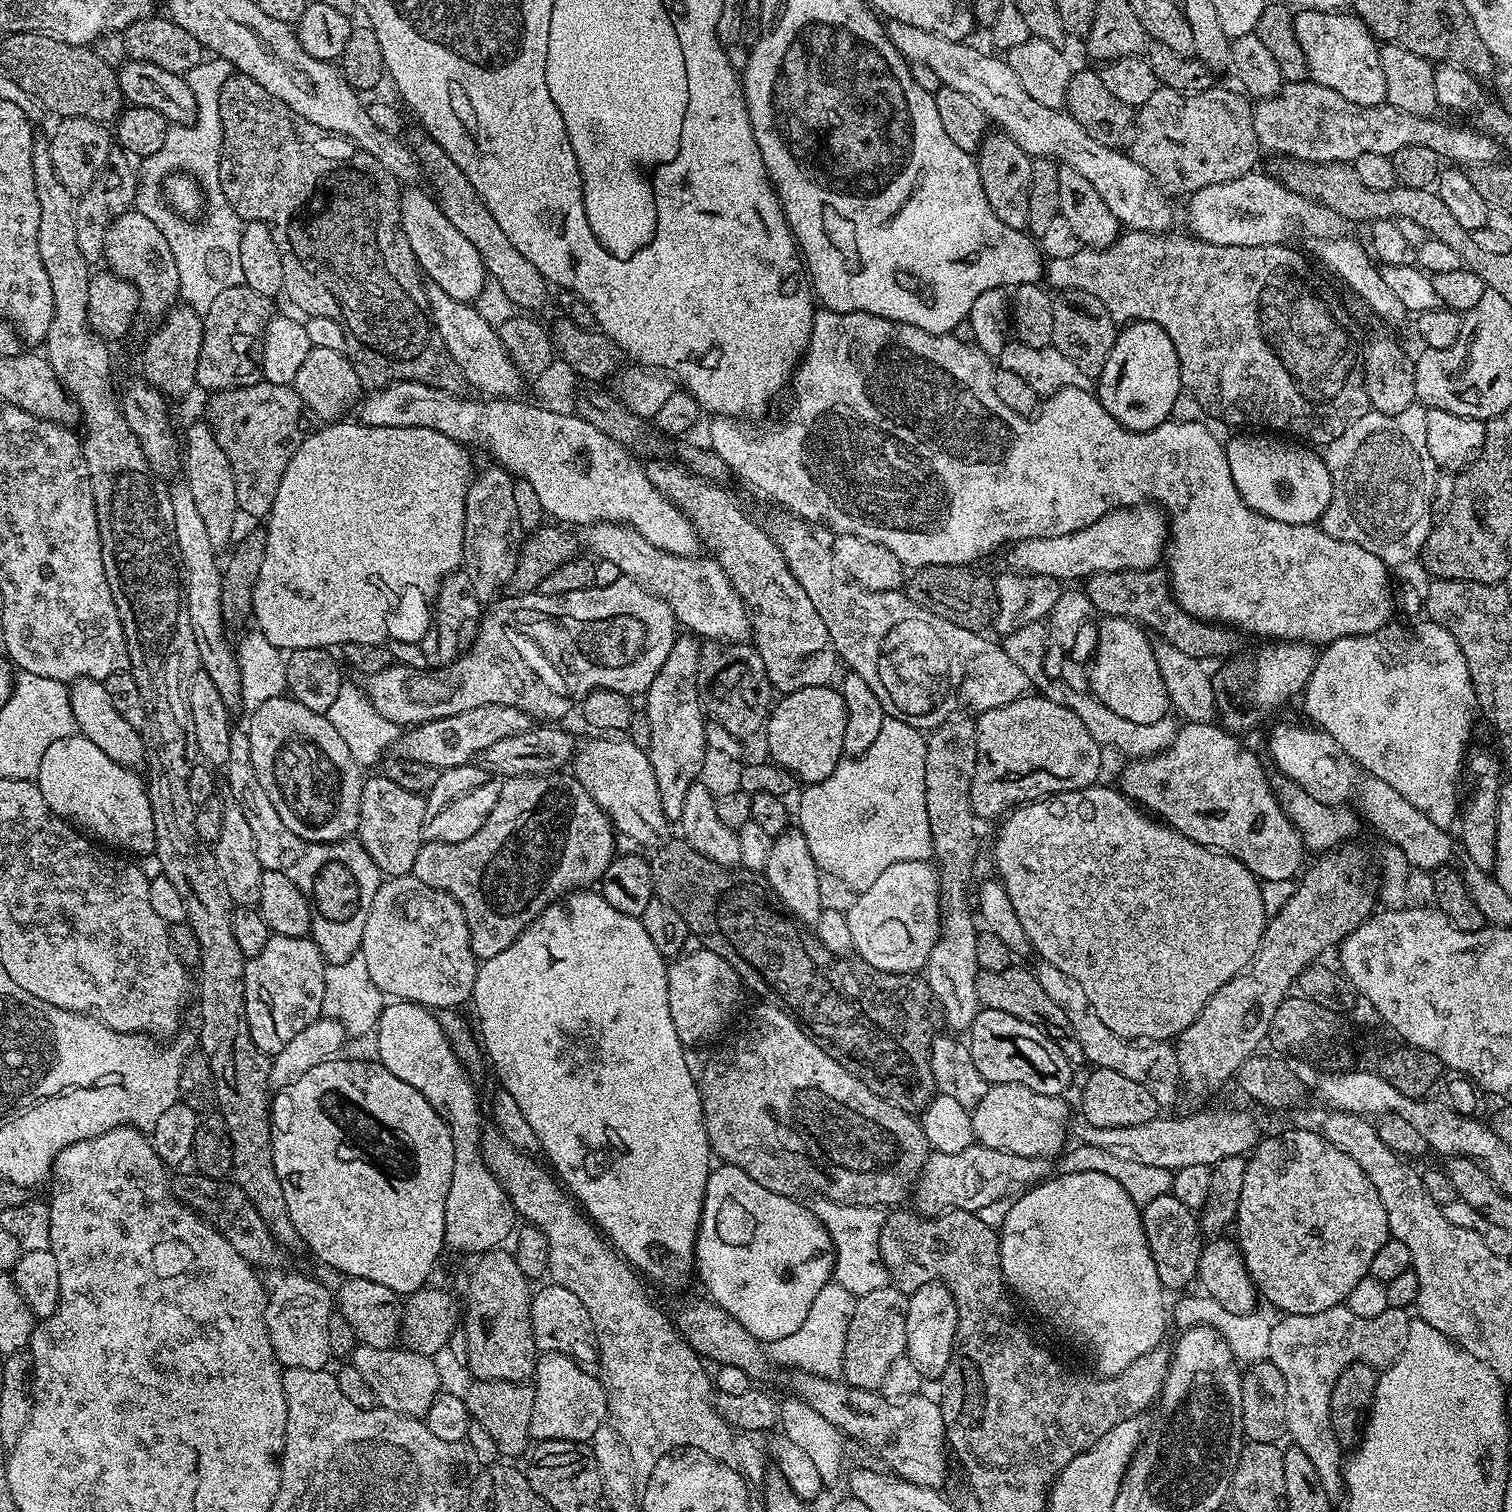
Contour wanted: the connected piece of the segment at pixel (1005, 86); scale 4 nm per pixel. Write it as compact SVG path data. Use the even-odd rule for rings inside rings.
M888 20L886 31L892 45L904 55L909 65L931 66L943 87L958 90L958 94L966 94L966 98L978 102L989 121L1004 135L1014 138L1025 154L1033 158L1049 157L1078 170L1094 186L1114 218L1125 229L1157 234L1171 229L1168 227L1172 224L1173 201L1157 187L1148 171L1127 151L1120 152L1119 147L1111 148L1102 142L1094 142L1094 138L1090 138L1090 134L1086 134L1084 127L1067 111L1042 106L1042 102L1030 98L1007 59L991 51L983 52L972 42L951 40L930 34L930 30L918 30L918 26L910 26L910 22Z

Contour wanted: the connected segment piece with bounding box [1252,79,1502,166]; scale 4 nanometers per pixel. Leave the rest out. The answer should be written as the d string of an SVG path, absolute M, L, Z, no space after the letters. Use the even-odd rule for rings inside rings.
M1311 79L1299 82L1288 82L1283 85L1282 91L1271 100L1261 100L1253 107L1254 132L1258 134L1258 142L1261 149L1279 156L1292 156L1295 160L1305 160L1315 164L1329 164L1330 162L1342 162L1351 164L1361 154L1382 154L1390 156L1403 147L1417 144L1434 150L1439 158L1451 162L1456 166L1479 166L1482 164L1494 164L1501 159L1501 145L1497 144L1490 136L1473 128L1451 128L1443 124L1440 118L1415 116L1406 114L1402 110L1391 106L1379 108L1363 108L1330 90L1326 86L1317 84Z

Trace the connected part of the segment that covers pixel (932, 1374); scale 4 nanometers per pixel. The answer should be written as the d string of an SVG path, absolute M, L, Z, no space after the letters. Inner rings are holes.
M939 1280L922 1286L917 1292L908 1296L906 1310L906 1354L914 1366L918 1366L918 1374L925 1380L939 1381L943 1377L946 1366L952 1357L952 1346L956 1343L956 1328L958 1326L958 1310L948 1287Z

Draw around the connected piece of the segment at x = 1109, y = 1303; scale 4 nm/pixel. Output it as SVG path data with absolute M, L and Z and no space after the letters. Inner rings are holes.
M1074 1173L1064 1176L1061 1174L1053 1175L1027 1190L1021 1191L1016 1198L1016 1201L1013 1199L1009 1203L1004 1223L998 1228L1000 1269L1004 1275L1004 1283L1008 1285L1011 1295L1016 1298L1021 1296L1054 1331L1069 1336L1076 1344L1081 1344L1092 1355L1092 1360L1096 1363L1097 1368L1095 1371L1101 1377L1116 1376L1122 1370L1126 1370L1126 1366L1138 1362L1138 1358L1142 1358L1142 1354L1161 1347L1163 1340L1160 1339L1164 1336L1164 1320L1166 1324L1166 1304L1164 1308L1166 1289L1160 1283L1158 1270L1154 1270L1154 1258L1150 1254L1150 1246L1146 1242L1146 1234L1140 1217L1142 1208L1131 1200L1130 1194L1114 1178L1107 1177L1106 1174Z

